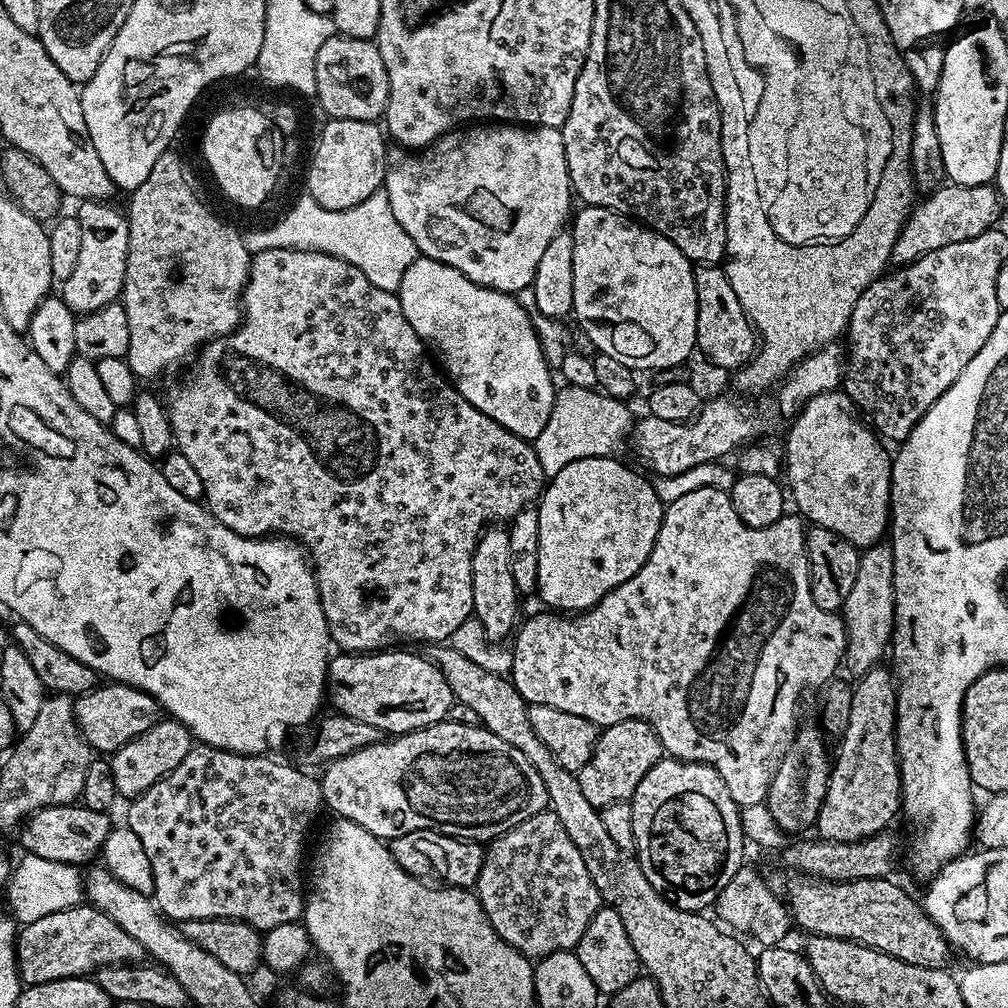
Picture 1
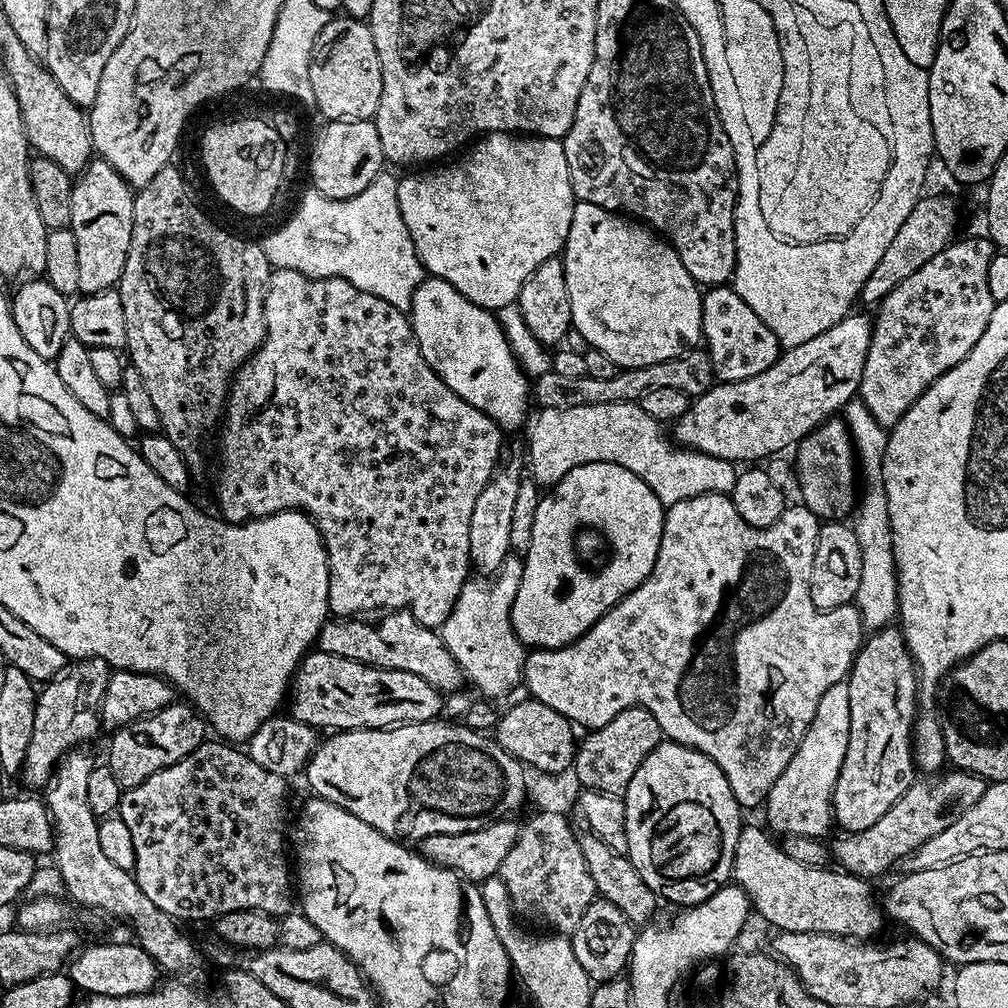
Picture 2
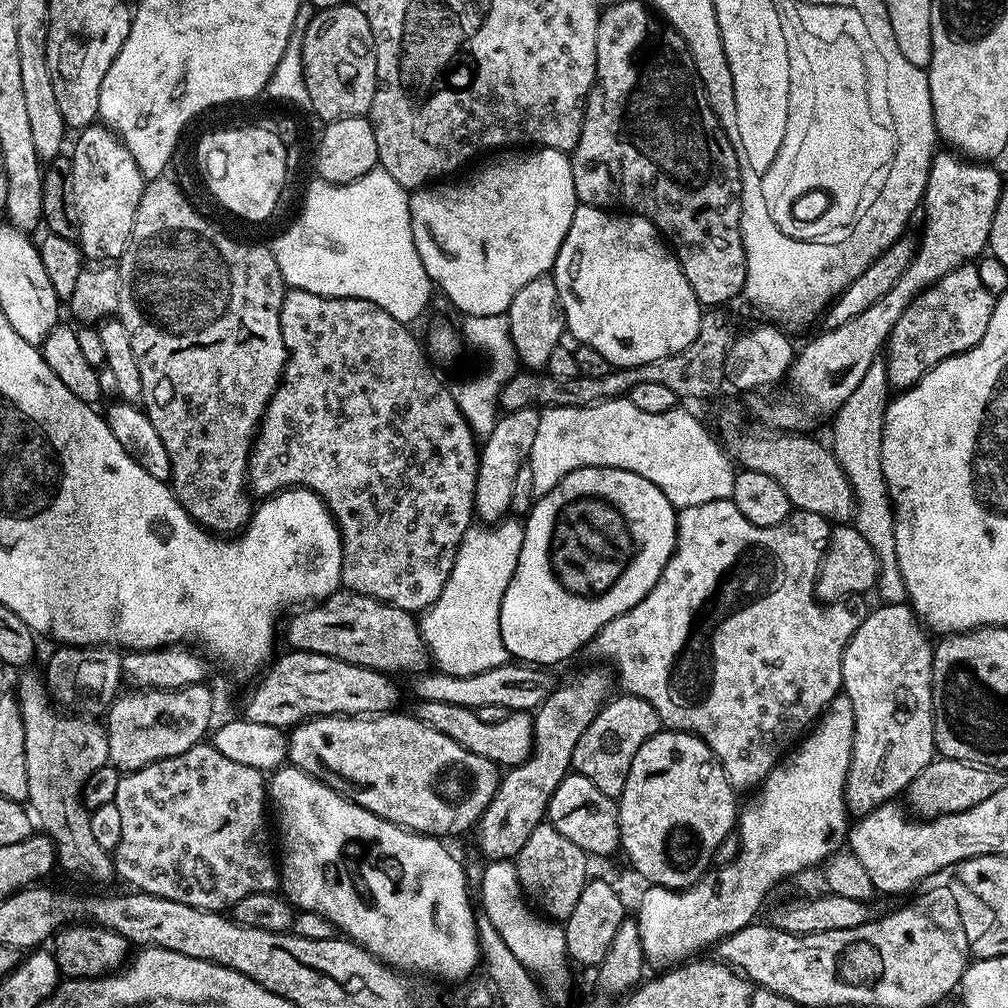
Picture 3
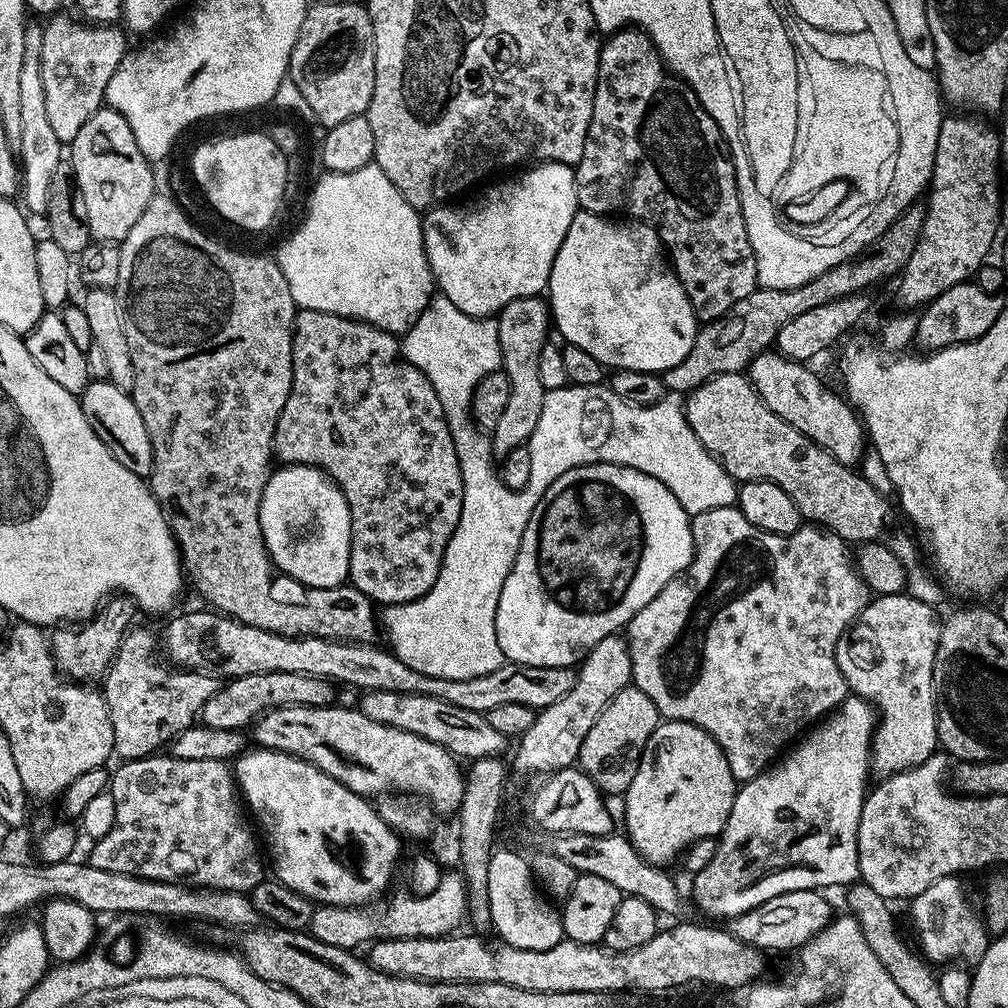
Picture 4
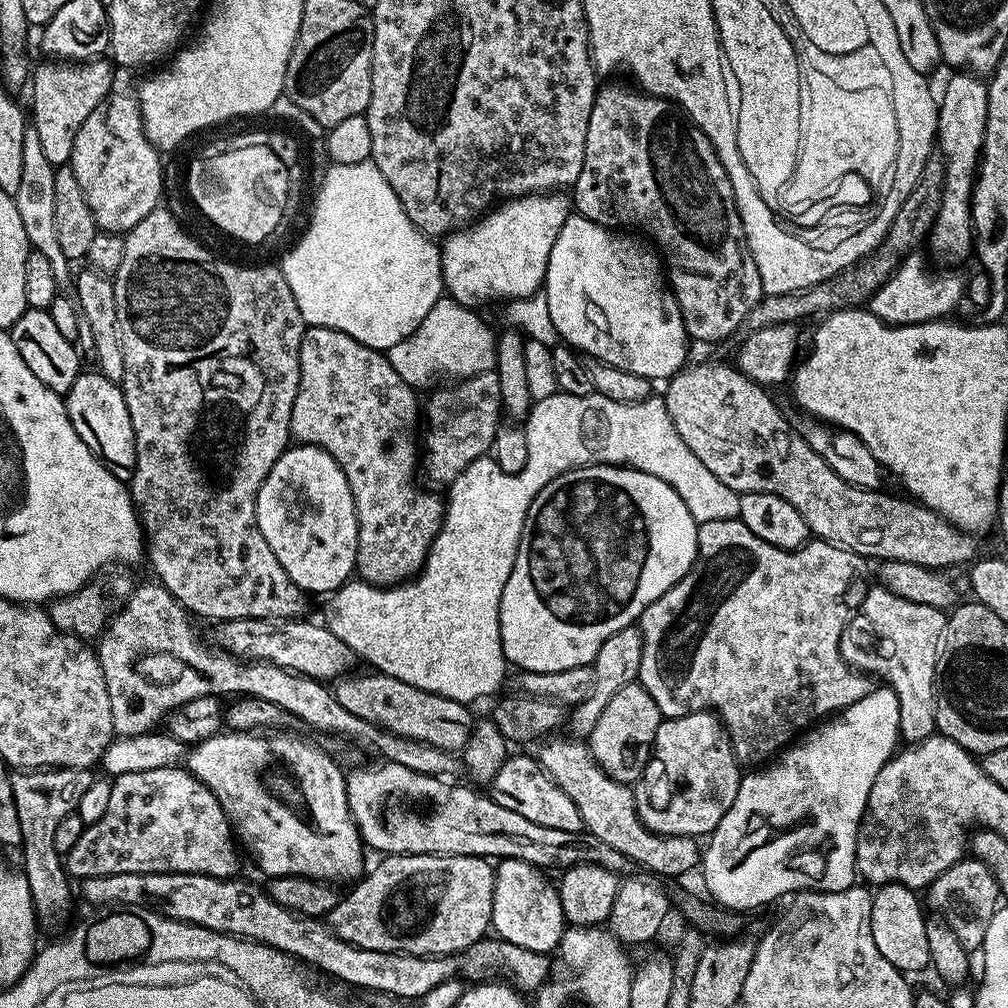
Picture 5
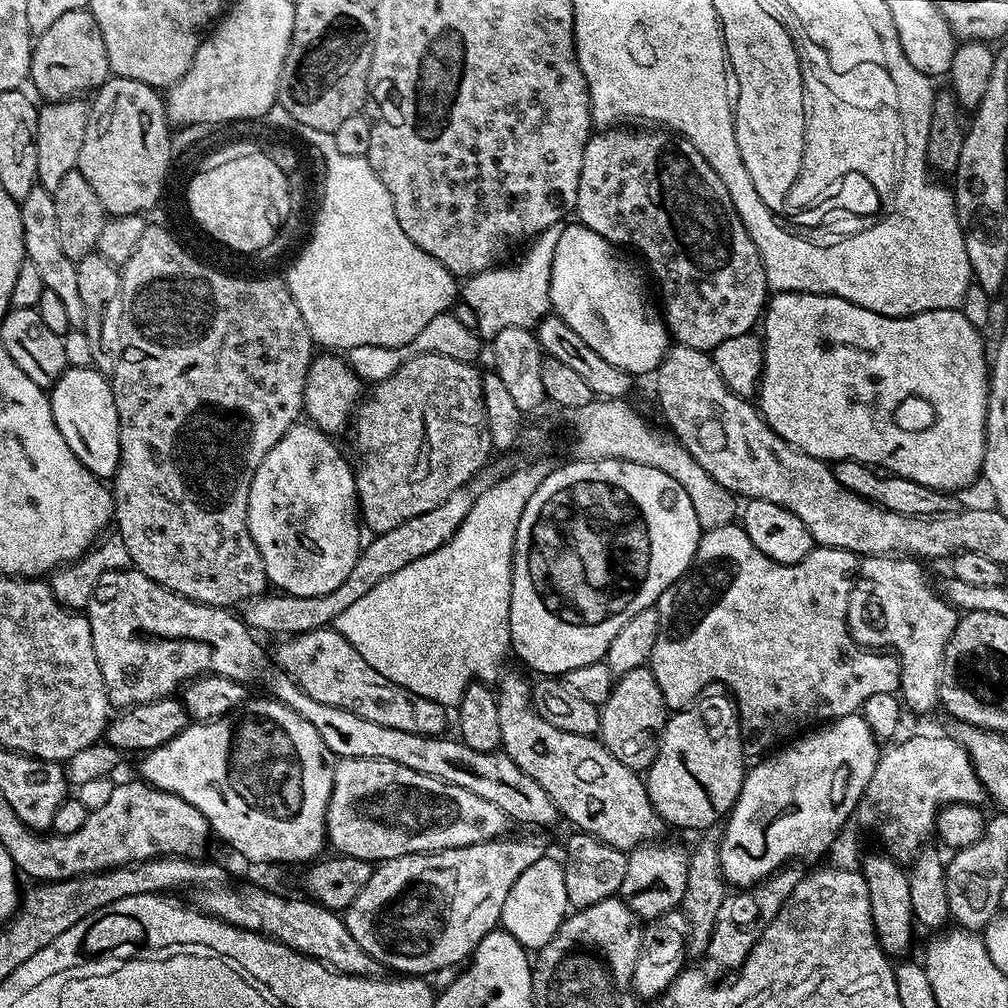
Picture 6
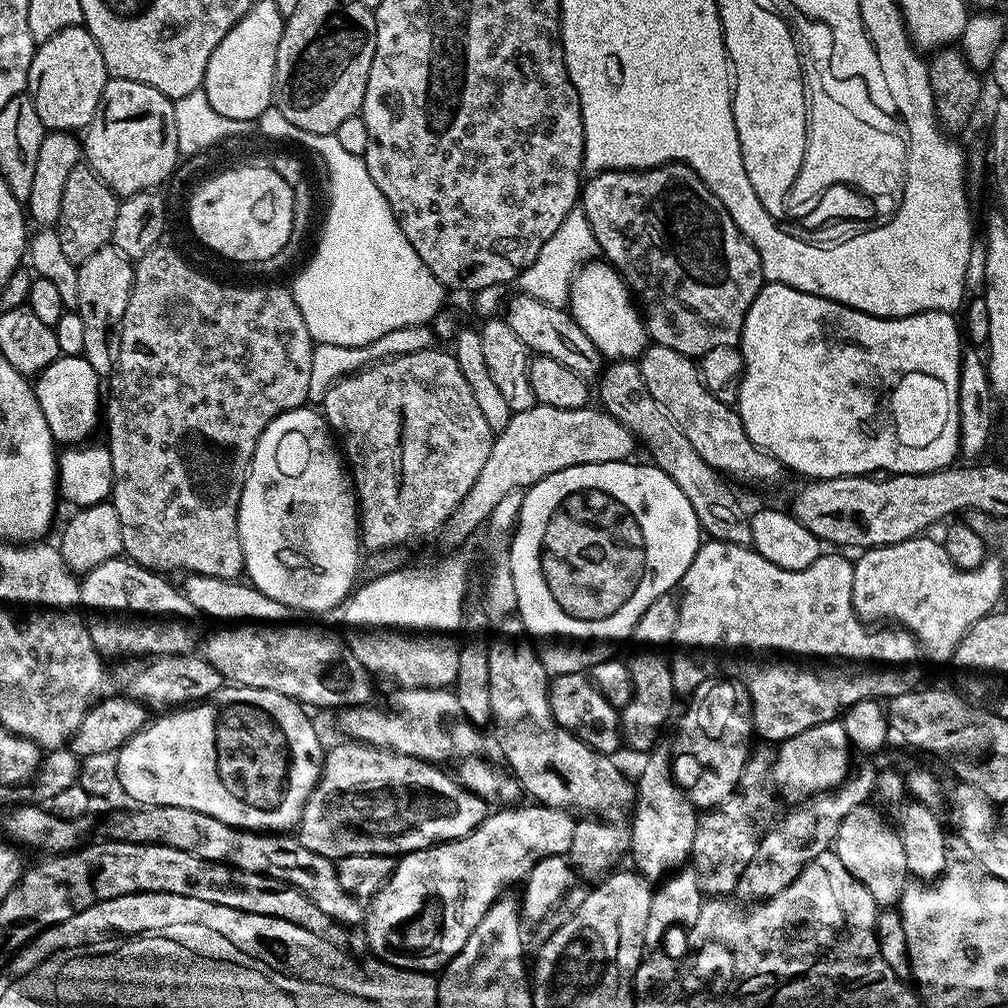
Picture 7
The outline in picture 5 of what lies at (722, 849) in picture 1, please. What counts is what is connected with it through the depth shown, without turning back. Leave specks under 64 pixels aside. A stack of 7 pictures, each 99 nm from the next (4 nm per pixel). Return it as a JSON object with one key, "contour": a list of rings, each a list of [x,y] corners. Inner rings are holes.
{"contour":[[[691,712],[682,718],[661,719],[652,759],[648,762],[646,774],[638,781],[635,793],[637,814],[642,823],[658,835],[707,837],[718,822],[722,822],[726,810],[734,806],[741,775],[742,768],[732,749],[732,738],[715,712]]]}

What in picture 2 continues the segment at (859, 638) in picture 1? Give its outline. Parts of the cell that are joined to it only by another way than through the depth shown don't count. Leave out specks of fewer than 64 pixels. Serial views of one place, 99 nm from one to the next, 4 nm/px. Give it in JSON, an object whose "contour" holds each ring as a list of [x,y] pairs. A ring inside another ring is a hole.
{"contour":[[[859,398],[849,402],[843,409],[843,419],[852,432],[852,447],[856,450],[858,472],[862,477],[862,491],[859,493],[854,515],[850,523],[862,546],[862,582],[858,582],[858,594],[854,607],[860,611],[865,629],[879,630],[889,627],[897,619],[898,582],[896,581],[896,559],[892,549],[892,527],[890,510],[886,502],[886,486],[882,478],[882,462],[888,449],[889,429],[884,428],[874,414],[866,408]]]}

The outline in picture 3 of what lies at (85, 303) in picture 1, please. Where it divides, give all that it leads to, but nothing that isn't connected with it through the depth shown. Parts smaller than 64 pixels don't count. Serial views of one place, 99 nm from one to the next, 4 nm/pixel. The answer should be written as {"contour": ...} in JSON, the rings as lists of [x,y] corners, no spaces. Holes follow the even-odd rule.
{"contour":[[[89,126],[79,133],[76,145],[70,151],[72,169],[68,179],[70,204],[78,229],[78,243],[81,252],[92,262],[116,262],[126,250],[134,226],[134,214],[144,193],[145,178],[134,162],[134,154],[126,150],[120,137],[110,128]]]}

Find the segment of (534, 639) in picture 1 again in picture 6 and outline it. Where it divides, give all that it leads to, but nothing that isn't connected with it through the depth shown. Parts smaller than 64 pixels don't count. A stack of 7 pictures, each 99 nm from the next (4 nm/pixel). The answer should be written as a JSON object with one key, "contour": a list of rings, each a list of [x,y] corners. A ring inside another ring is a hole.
{"contour":[[[733,522],[726,526],[707,529],[701,535],[696,547],[696,557],[692,560],[692,567],[676,583],[666,589],[654,605],[660,614],[660,625],[658,626],[658,638],[654,642],[650,667],[658,682],[658,690],[662,690],[662,698],[668,704],[669,709],[683,710],[689,707],[701,693],[711,689],[708,688],[711,684],[725,684],[729,688],[725,689],[735,703],[736,713],[740,715],[740,734],[744,737],[745,749],[749,753],[768,754],[777,746],[791,741],[801,730],[807,729],[817,722],[831,722],[840,719],[841,716],[859,713],[863,709],[864,703],[870,698],[874,698],[874,694],[899,693],[900,659],[895,654],[889,654],[884,650],[861,648],[848,632],[848,603],[852,593],[852,582],[856,578],[857,571],[858,557],[856,553],[847,552],[841,548],[816,546],[806,554],[806,558],[802,558],[796,564],[779,564],[766,558],[766,554],[762,554],[762,550],[758,550],[758,546],[754,546],[754,542],[750,542],[746,530],[739,523]]]}

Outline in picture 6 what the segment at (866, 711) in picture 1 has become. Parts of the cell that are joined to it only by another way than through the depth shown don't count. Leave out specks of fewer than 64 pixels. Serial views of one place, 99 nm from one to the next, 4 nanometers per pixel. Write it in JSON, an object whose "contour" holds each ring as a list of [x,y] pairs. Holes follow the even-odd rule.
{"contour":[[[865,556],[859,561],[848,603],[848,632],[852,639],[861,648],[887,650],[900,659],[899,695],[902,697],[903,707],[912,712],[932,712],[940,704],[942,658],[946,654],[946,642],[950,642],[950,634],[954,634],[958,619],[957,609],[937,589],[935,592],[928,585],[924,568],[921,561],[907,556]]]}

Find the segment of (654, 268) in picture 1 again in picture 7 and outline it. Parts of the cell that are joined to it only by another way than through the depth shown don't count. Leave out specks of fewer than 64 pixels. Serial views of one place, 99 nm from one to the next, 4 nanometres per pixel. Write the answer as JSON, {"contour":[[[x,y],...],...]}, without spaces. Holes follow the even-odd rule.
{"contour":[[[589,262],[572,280],[570,311],[578,326],[586,330],[586,338],[598,346],[601,356],[609,361],[636,360],[650,343],[644,318],[628,283],[607,262]]]}

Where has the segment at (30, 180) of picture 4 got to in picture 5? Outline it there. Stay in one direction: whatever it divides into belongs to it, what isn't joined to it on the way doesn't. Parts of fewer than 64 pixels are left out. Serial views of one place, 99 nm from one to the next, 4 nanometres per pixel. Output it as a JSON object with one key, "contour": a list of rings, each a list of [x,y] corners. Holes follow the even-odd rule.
{"contour":[[[25,127],[22,138],[22,179],[18,182],[18,190],[14,197],[18,206],[18,218],[22,218],[22,227],[26,229],[26,238],[29,245],[35,251],[46,254],[46,259],[50,261],[50,266],[54,269],[54,278],[57,285],[71,285],[74,280],[73,269],[62,254],[62,246],[58,242],[58,229],[54,226],[54,174],[57,165],[46,158],[45,151],[42,150],[42,142],[38,140],[35,128]]]}

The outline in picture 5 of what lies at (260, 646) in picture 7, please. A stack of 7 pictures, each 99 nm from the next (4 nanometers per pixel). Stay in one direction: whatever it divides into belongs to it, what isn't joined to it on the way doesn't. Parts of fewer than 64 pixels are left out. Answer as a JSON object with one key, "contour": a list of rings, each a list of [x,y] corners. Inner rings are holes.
{"contour":[[[364,670],[353,671],[335,681],[334,691],[338,702],[345,710],[350,710],[362,722],[370,722],[374,726],[384,728],[399,736],[411,740],[421,740],[435,748],[456,754],[464,749],[472,733],[474,715],[467,704],[460,704],[445,696],[439,696],[426,690],[418,690],[418,686],[410,686],[384,672]]]}

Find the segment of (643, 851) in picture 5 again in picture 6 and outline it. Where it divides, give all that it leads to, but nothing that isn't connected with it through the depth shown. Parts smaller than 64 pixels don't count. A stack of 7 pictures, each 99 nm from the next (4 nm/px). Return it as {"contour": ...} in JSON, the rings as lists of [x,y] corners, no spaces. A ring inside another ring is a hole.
{"contour":[[[505,671],[498,681],[498,718],[502,722],[502,750],[534,782],[538,782],[546,794],[554,802],[557,813],[564,817],[579,831],[589,836],[598,837],[607,845],[614,846],[620,851],[632,851],[638,845],[651,843],[661,839],[666,825],[653,809],[649,800],[648,787],[641,773],[634,771],[630,766],[622,766],[610,750],[600,743],[599,739],[578,734],[566,734],[566,730],[558,730],[550,726],[550,722],[543,720],[535,710],[530,707],[532,689],[529,681],[524,681],[516,672]]]}

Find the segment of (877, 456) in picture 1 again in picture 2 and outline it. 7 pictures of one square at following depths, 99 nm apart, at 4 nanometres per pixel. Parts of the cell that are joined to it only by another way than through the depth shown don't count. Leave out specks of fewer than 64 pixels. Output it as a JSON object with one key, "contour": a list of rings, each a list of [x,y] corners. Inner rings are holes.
{"contour":[[[840,418],[824,421],[807,438],[800,441],[795,452],[796,476],[800,479],[799,499],[803,504],[824,522],[840,522],[851,517],[858,499],[858,461],[856,450],[852,447],[852,432],[847,423]]]}

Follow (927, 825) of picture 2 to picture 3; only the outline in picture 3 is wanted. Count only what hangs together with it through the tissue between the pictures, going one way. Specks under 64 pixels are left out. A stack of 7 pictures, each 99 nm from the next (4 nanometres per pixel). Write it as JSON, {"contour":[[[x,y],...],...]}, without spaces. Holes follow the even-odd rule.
{"contour":[[[934,758],[930,766],[926,766],[926,770],[922,770],[922,774],[914,778],[914,782],[910,782],[906,793],[909,804],[907,807],[917,817],[934,820],[937,816],[958,814],[978,806],[978,802],[986,802],[986,798],[991,798],[998,794],[998,790],[1002,790],[1004,783],[1005,773],[996,768],[986,768],[983,764],[968,764],[964,760]]]}

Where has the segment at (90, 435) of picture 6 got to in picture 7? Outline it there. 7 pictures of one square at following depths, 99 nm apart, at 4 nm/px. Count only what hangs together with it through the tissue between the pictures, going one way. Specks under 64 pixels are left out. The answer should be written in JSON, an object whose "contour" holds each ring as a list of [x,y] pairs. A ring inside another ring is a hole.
{"contour":[[[61,354],[50,366],[38,373],[34,380],[38,406],[42,406],[42,418],[46,418],[46,426],[50,426],[53,441],[60,446],[76,446],[87,441],[88,436],[96,428],[96,423],[102,420],[102,396],[100,400],[101,377],[96,375],[94,366],[82,354]]]}

